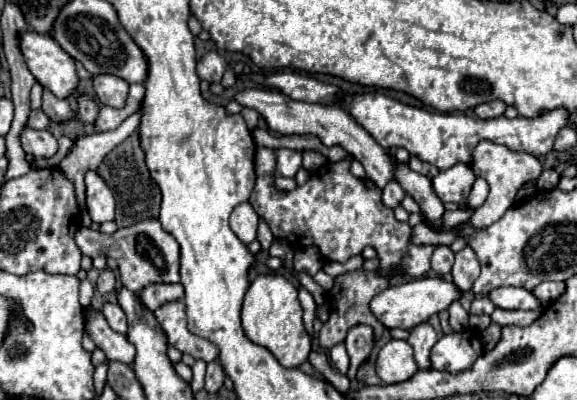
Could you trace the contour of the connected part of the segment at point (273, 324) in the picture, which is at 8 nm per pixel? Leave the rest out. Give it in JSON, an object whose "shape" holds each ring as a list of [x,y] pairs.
{"shape":[[[258,275],[254,279],[244,297],[242,329],[252,343],[266,347],[286,369],[302,365],[312,349],[310,337],[302,323],[302,305],[298,301],[298,291],[282,275]]]}

